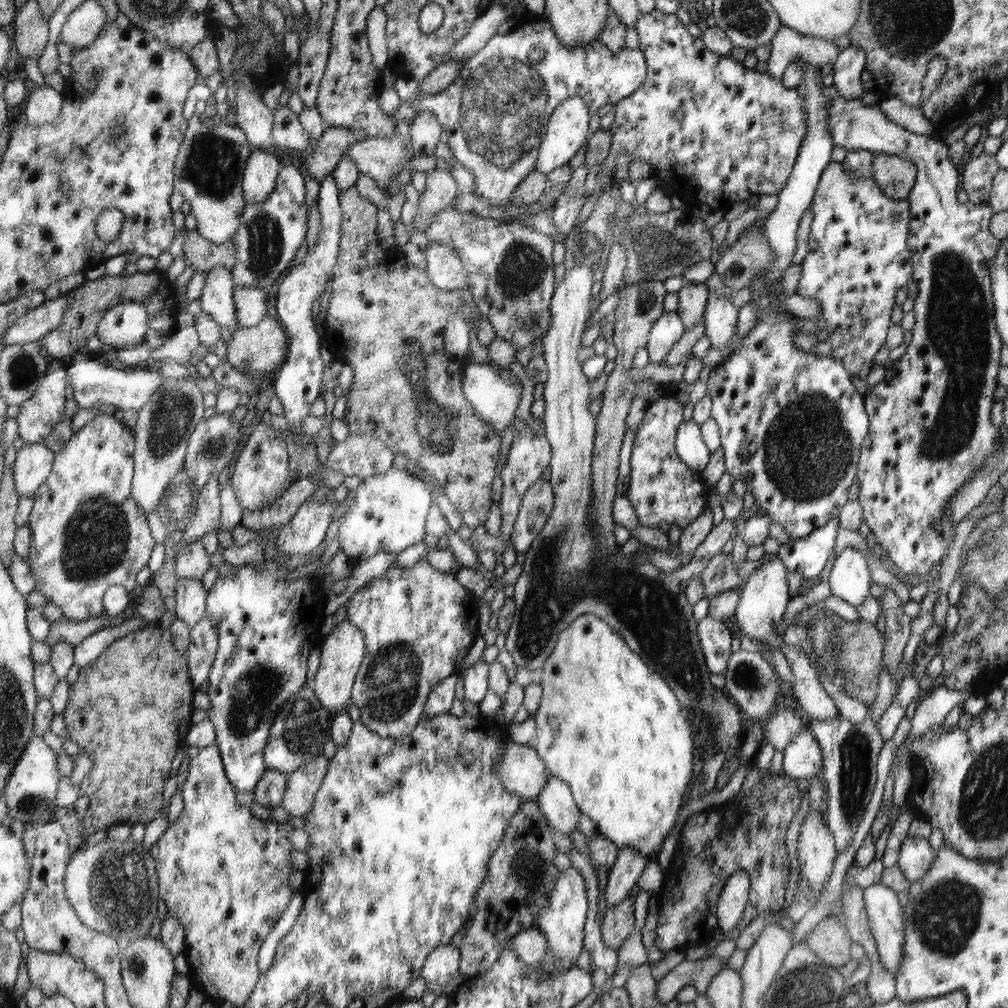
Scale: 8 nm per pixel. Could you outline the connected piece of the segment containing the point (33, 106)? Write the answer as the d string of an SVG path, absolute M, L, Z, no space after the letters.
M29 83L30 89L24 116L30 125L42 125L58 116L64 97L50 85L36 85Z

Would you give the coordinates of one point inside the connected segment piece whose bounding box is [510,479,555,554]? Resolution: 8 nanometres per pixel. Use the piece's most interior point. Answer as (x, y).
(539, 501)

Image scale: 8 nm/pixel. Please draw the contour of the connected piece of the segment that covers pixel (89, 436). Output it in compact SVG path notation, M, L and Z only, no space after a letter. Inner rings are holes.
M100 412L96 418L90 421L86 426L80 428L78 432L72 435L70 442L62 447L60 452L55 454L55 463L51 471L51 475L47 477L47 481L42 487L36 491L32 497L33 507L29 518L29 525L31 529L31 542L30 542L30 568L36 580L36 592L42 592L49 602L56 604L62 610L62 618L68 622L84 622L90 618L98 618L105 614L104 605L102 604L102 597L108 588L114 585L122 585L126 587L126 591L134 596L134 588L136 584L136 574L148 566L148 558L152 552L152 546L156 540L152 538L149 528L147 513L143 508L136 504L135 497L132 496L132 484L134 483L135 468L133 453L135 450L135 437L133 430L127 428L120 420L117 420L114 415L105 414Z

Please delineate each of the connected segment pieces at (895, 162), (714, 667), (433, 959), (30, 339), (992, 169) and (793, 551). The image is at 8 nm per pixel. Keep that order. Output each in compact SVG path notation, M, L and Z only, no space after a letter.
M874 153L872 178L891 200L904 201L910 195L917 177L917 166L892 154Z
M706 615L698 622L698 635L703 643L707 667L713 674L724 675L732 654L732 629L723 619Z
M454 946L436 948L427 957L422 978L426 982L447 985L460 972L460 956L459 950Z
M67 295L54 300L45 300L38 308L16 317L6 331L4 339L6 346L42 342L44 335L51 334L56 326L62 323L66 303L68 303Z
M982 152L977 157L966 158L961 166L960 187L977 207L984 207L991 194L994 175L1000 171L995 155Z
M836 517L808 537L789 539L781 545L777 555L795 577L817 578L834 552L838 529Z

